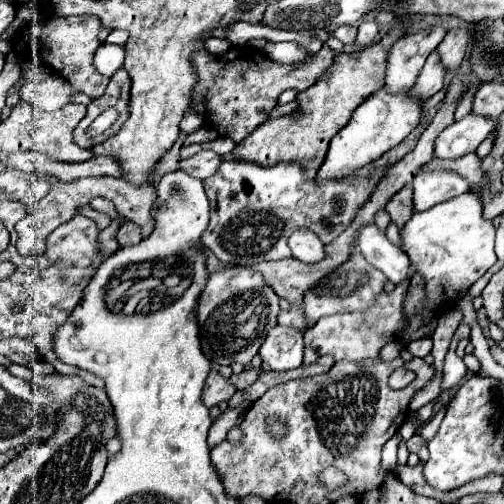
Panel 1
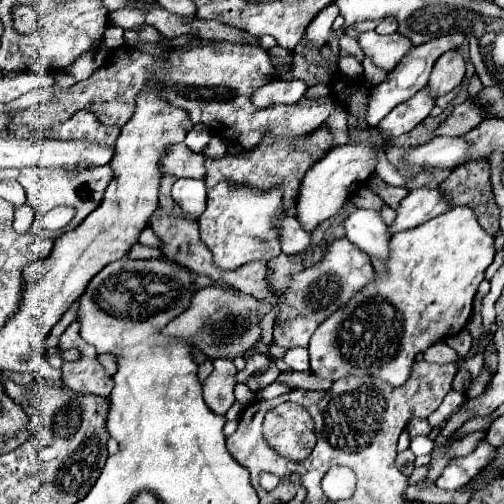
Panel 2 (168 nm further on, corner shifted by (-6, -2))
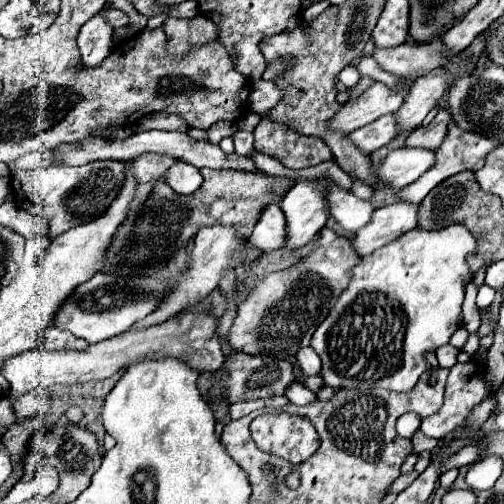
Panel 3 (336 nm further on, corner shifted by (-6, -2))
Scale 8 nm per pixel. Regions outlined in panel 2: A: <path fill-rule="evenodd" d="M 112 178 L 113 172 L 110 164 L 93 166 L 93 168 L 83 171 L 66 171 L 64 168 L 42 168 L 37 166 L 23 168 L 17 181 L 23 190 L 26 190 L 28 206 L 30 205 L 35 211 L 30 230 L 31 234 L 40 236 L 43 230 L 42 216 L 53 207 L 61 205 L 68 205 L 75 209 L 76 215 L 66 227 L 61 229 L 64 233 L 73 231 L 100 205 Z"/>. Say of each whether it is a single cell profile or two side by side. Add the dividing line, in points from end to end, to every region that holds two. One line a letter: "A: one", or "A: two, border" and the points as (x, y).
A: one

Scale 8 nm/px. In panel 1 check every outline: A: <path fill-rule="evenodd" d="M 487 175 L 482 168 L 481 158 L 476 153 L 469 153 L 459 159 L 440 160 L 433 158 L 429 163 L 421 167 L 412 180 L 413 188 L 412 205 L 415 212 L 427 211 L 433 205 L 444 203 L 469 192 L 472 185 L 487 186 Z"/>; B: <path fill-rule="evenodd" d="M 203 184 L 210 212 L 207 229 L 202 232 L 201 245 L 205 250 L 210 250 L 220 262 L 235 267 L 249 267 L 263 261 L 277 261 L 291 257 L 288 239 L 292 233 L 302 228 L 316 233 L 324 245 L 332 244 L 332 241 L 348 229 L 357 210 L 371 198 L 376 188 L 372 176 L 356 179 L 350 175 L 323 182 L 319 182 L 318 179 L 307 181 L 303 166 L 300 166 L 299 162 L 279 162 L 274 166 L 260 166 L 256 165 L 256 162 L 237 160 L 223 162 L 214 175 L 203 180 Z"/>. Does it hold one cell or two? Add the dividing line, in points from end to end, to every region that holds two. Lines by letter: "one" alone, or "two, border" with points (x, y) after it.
A: two, border (421, 171), (452, 169), (471, 185)
B: one

